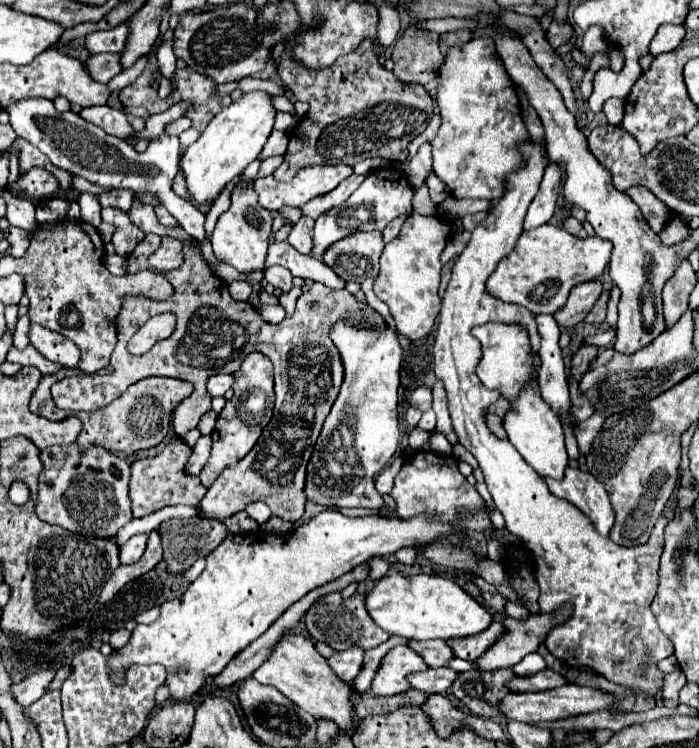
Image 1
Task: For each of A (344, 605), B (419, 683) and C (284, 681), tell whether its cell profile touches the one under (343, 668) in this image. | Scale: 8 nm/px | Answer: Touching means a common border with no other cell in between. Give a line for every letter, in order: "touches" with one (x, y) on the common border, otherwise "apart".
A: touches (350, 648)
B: apart
C: touches (334, 673)

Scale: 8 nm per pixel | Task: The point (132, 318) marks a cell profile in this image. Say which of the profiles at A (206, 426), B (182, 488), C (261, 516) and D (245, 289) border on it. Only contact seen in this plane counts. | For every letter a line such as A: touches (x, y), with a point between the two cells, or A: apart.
A: touches (202, 416)
B: touches (203, 496)
C: touches (262, 503)
D: touches (232, 296)

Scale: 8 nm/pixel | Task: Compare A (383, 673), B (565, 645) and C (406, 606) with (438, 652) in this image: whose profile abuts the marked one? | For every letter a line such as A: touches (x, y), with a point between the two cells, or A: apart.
A: touches (418, 655)
B: apart
C: touches (428, 639)

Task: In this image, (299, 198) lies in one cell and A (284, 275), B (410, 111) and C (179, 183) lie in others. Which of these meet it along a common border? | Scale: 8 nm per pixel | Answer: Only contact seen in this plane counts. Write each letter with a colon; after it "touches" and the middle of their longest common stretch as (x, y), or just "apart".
A: apart
B: touches (309, 165)
C: apart

